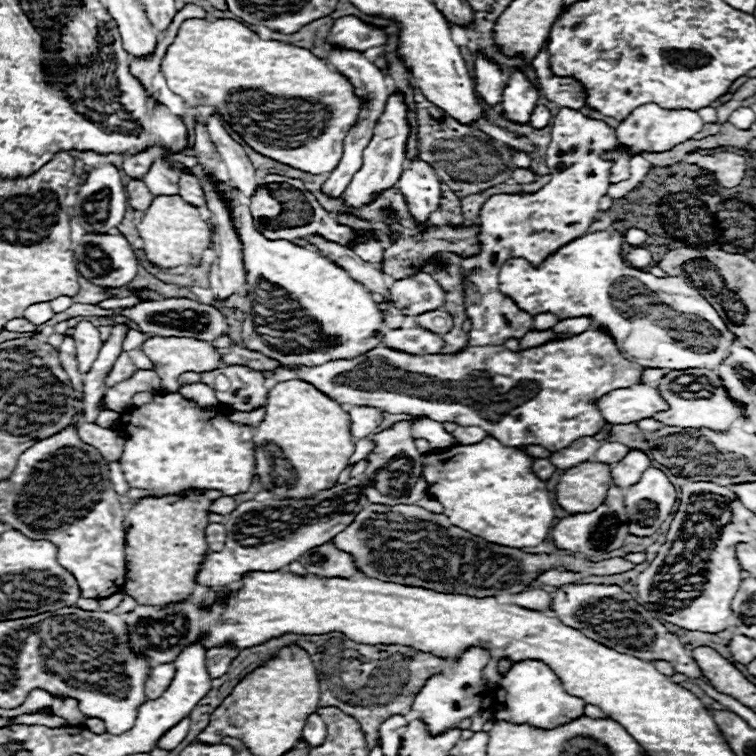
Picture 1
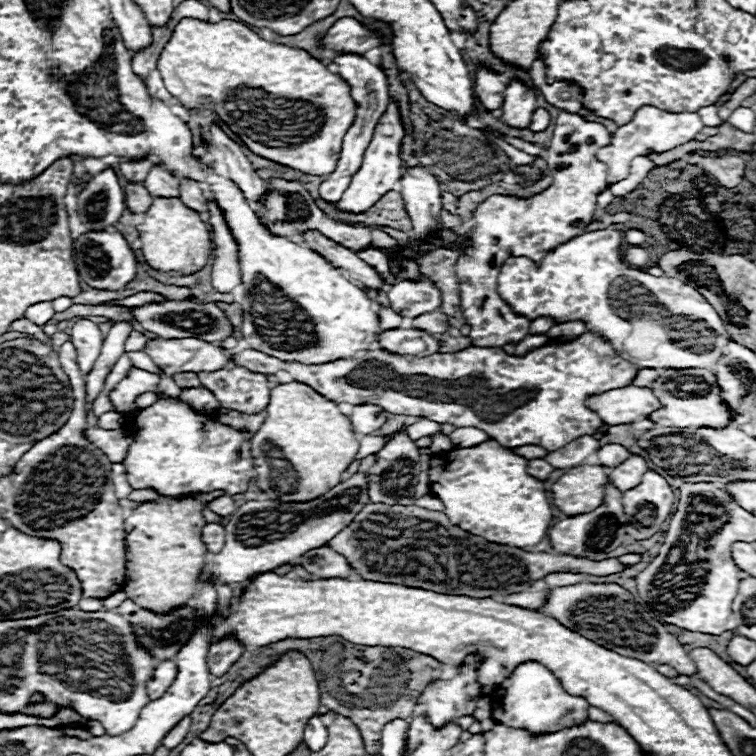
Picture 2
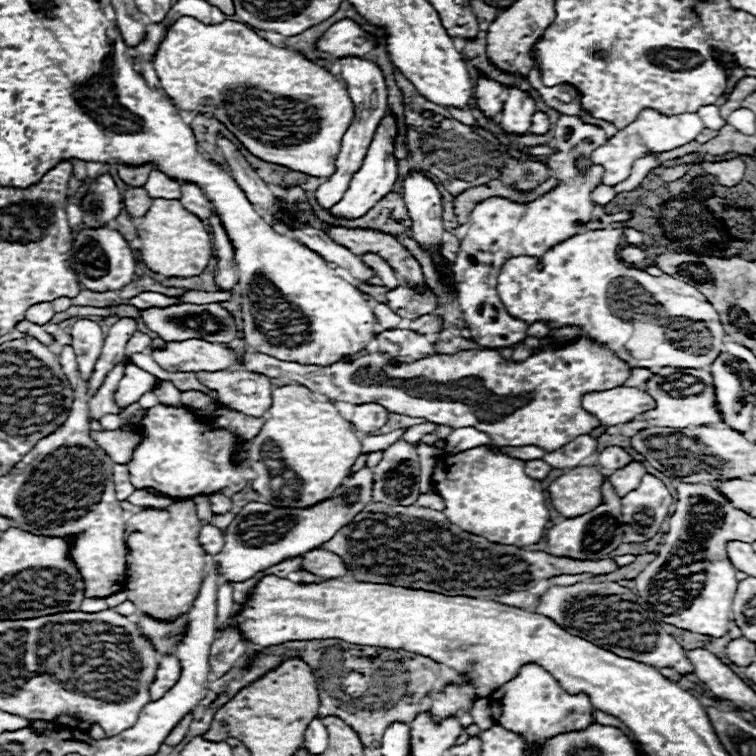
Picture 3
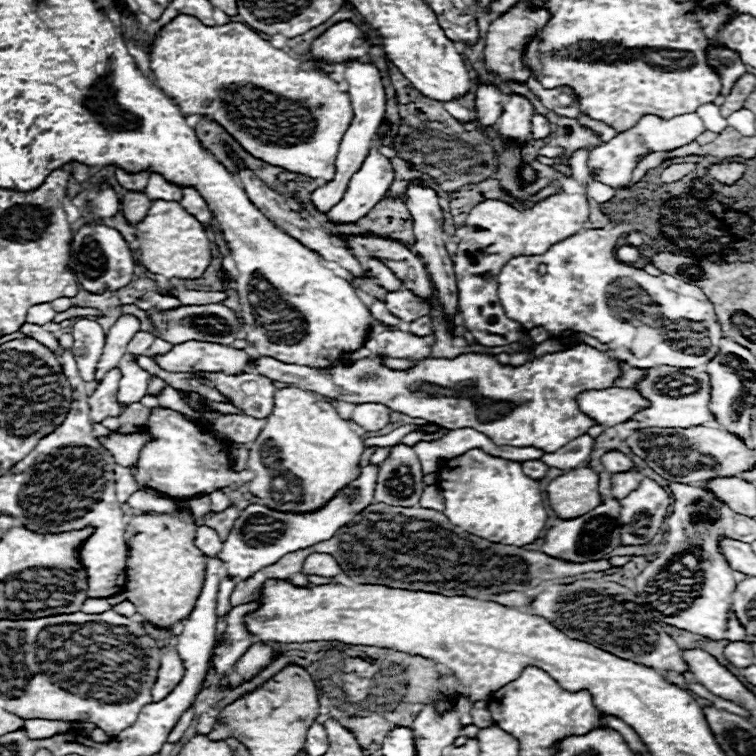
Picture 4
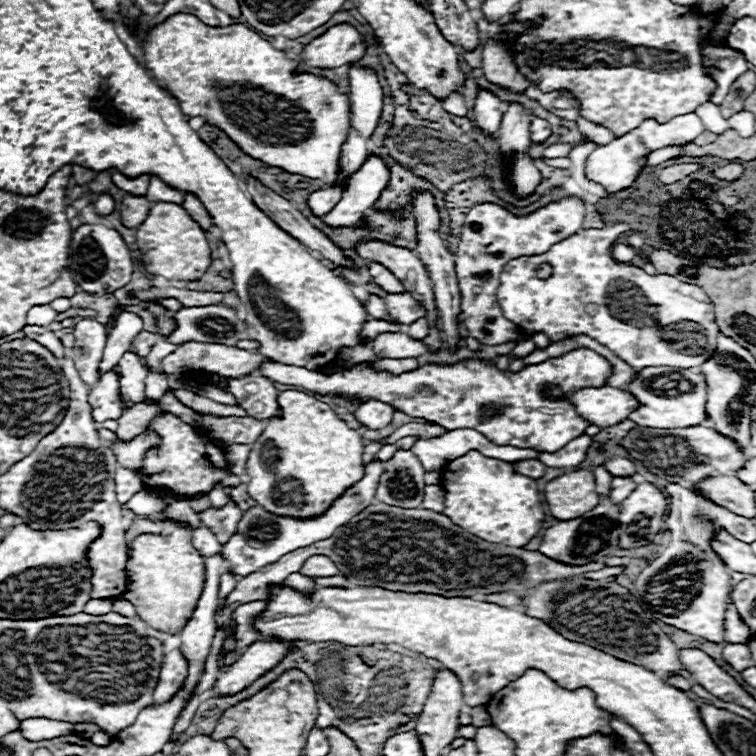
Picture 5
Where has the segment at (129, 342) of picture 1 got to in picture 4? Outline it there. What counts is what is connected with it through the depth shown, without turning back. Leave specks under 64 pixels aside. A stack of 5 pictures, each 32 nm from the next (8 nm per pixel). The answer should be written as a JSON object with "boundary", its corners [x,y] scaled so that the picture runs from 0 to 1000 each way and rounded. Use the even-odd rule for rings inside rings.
{"boundary":[[[183,439],[183,444],[177,444],[177,447],[172,450],[169,466],[175,466],[175,468],[193,468],[196,460],[198,460],[198,455],[201,455],[204,450],[206,450],[204,442],[198,442],[198,439]]]}

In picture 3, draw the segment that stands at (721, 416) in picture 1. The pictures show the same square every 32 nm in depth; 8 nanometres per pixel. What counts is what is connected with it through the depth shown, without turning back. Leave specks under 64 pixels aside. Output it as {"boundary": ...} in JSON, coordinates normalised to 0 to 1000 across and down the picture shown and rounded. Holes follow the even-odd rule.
{"boundary":[[[873,487],[870,492],[865,492],[865,497],[852,508],[852,519],[860,519],[860,524],[868,529],[868,540],[852,545],[849,550],[844,550],[844,556],[857,558],[860,563],[876,563],[876,566],[910,566],[910,563],[931,563],[931,561],[947,561],[952,558],[952,548],[944,542],[944,513],[942,513],[942,500],[937,492],[931,489],[897,489],[902,495],[918,497],[931,508],[931,516],[926,521],[915,521],[915,524],[899,524],[892,526],[881,519],[881,495],[884,487]]]}

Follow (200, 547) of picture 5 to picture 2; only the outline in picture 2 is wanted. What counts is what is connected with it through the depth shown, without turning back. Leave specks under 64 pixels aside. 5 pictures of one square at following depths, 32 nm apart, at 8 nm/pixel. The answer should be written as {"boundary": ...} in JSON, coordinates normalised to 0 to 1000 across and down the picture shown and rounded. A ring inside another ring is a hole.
{"boundary":[[[272,693],[267,698],[267,717],[272,720],[272,728],[286,733],[296,722],[296,698],[288,693]]]}

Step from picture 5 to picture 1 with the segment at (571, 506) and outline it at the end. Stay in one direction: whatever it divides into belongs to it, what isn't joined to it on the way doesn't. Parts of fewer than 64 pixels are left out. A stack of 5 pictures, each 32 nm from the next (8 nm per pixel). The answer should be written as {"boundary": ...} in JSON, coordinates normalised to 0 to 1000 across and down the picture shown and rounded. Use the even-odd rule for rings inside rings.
{"boundary":[[[772,611],[743,627],[733,648],[735,667],[751,680],[783,677],[799,664],[804,643],[810,643],[807,616]]]}

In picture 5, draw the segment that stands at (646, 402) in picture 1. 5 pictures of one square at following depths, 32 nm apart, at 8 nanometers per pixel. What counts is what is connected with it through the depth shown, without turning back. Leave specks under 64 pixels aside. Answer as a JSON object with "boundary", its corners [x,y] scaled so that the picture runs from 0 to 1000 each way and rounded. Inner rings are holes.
{"boundary":[[[807,511],[770,513],[757,519],[751,529],[765,550],[794,566],[812,563],[828,556],[828,550],[844,537],[833,521]]]}

